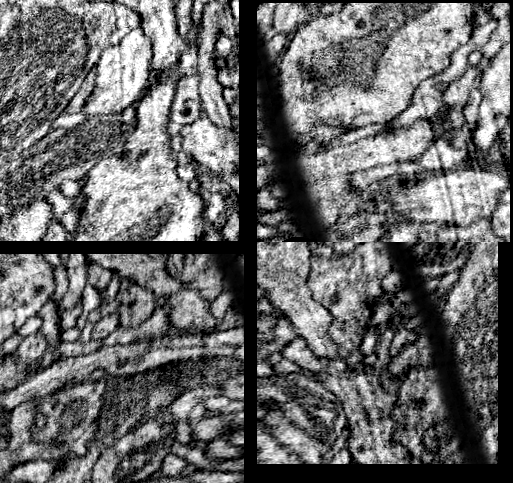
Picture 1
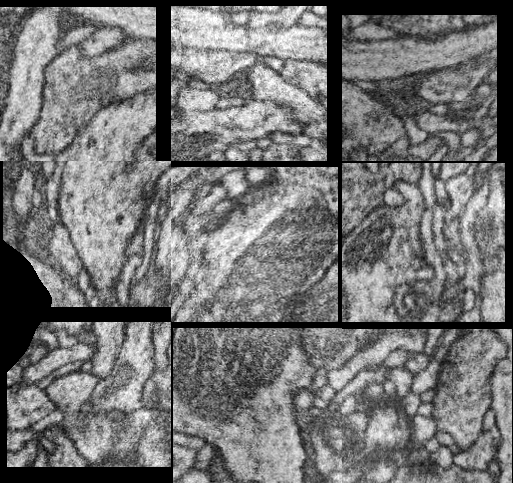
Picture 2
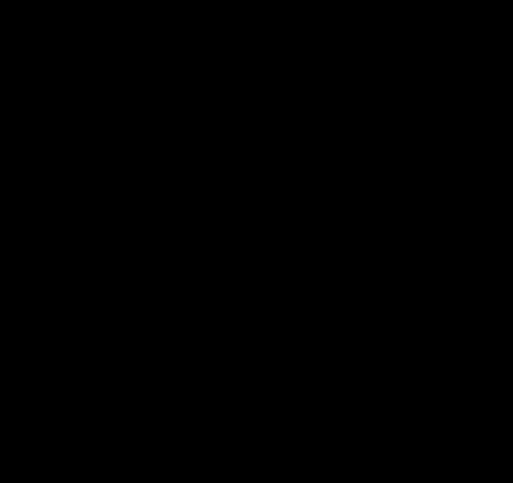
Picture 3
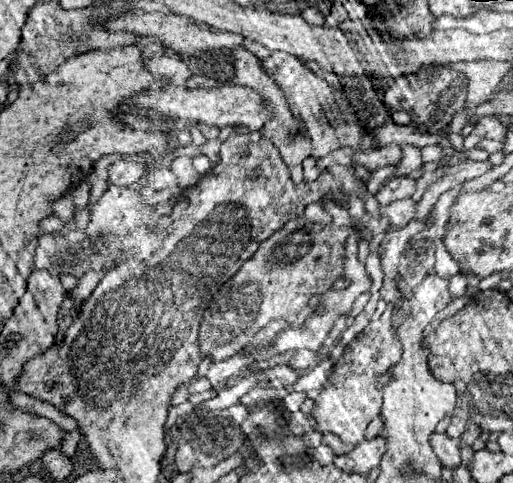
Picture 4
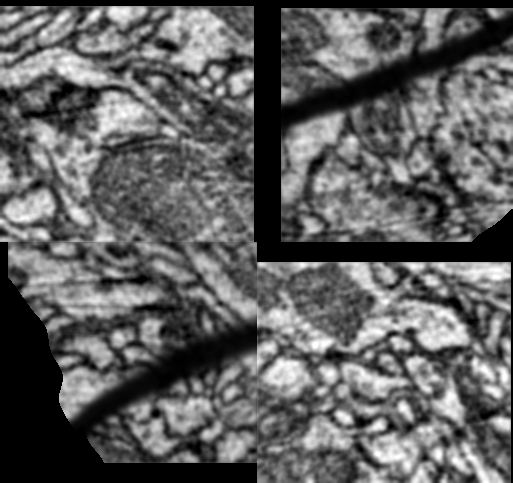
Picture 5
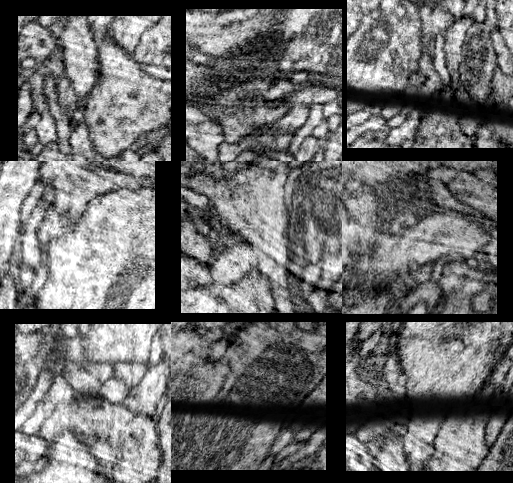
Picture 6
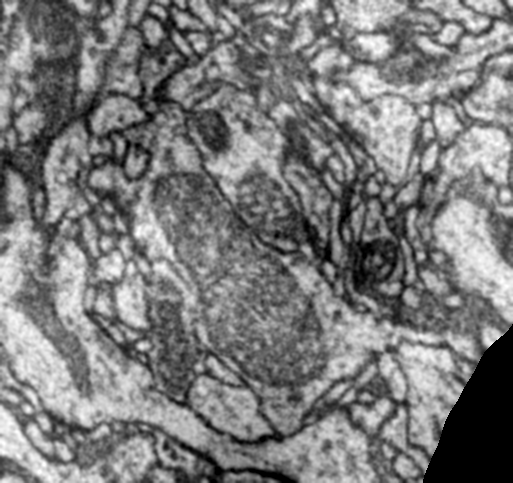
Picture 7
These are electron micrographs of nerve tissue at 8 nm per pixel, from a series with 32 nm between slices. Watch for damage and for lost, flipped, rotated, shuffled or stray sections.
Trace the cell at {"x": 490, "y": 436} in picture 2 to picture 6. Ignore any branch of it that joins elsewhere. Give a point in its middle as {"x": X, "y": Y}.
{"x": 149, "y": 392}

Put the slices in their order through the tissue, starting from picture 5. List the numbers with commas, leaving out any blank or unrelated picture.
5, 1, 7, 6, 4, 2

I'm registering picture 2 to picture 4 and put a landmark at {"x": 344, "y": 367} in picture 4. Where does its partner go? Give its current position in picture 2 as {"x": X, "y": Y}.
{"x": 450, "y": 369}

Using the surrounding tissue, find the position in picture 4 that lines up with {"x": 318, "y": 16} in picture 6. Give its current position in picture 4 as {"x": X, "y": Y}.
{"x": 431, "y": 60}

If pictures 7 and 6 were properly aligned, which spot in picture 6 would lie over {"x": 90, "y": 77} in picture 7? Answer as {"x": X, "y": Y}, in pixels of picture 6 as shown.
{"x": 227, "y": 99}

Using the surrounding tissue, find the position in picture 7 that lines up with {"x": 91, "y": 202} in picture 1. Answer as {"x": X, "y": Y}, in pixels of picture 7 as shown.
{"x": 122, "y": 354}

